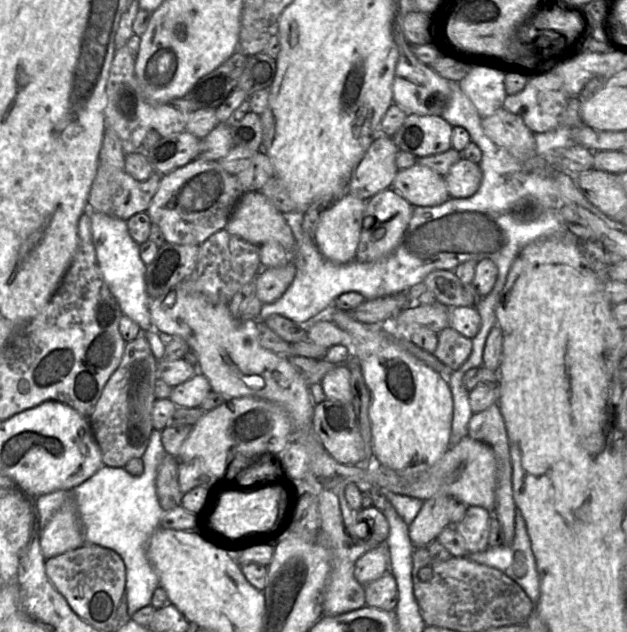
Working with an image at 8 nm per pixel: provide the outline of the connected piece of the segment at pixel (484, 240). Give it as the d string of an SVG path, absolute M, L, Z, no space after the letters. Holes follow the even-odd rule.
M449 81L449 88L451 100L441 117L453 127L462 126L467 129L471 141L481 149L482 159L479 165L482 182L478 191L468 198L450 197L437 206L414 207L412 218L397 248L374 262L360 262L355 259L347 264L339 264L328 260L322 255L313 238L303 230L300 214L284 214L299 251L296 276L278 300L262 305L259 320L264 321L271 315L280 315L295 323L307 322L333 305L334 300L343 293L355 291L362 294L366 300L406 293L411 287L422 283L432 271L454 270L461 263L470 260L492 260L498 268L498 277L491 293L476 305L481 317L481 328L472 339L472 353L461 368L447 376L453 398L452 446L467 435L468 424L474 414L469 403L469 392L463 384L463 376L470 369L482 366L487 337L497 324L496 306L513 262L525 246L536 240L578 239L565 229L557 214L559 208L566 205L563 204L552 178L529 168L489 139L483 131L481 116L462 91L459 82ZM528 210L535 212L535 217L524 218L524 213Z

